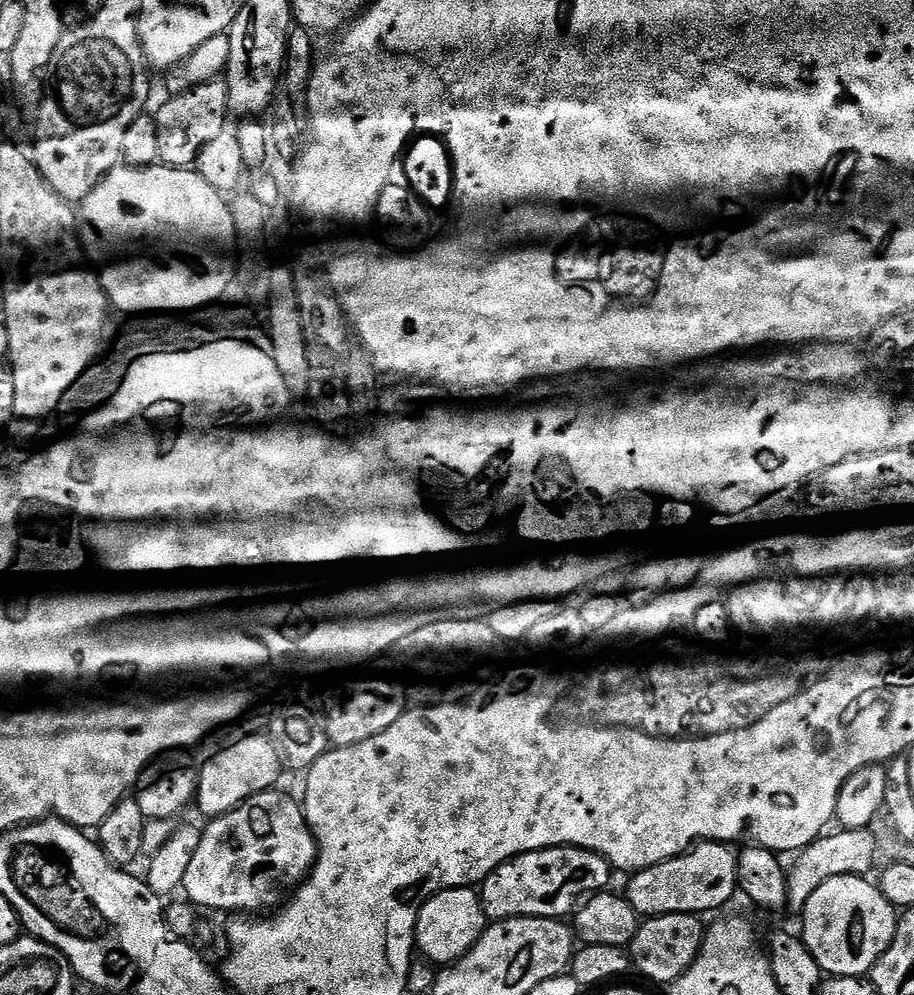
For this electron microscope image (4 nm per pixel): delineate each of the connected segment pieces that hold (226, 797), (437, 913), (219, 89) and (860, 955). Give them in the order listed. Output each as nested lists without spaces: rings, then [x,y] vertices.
[[[267,735],[240,740],[198,768],[195,807],[200,807],[201,814],[208,822],[226,817],[236,808],[242,808],[263,797],[260,796],[263,792],[270,791],[280,780],[280,768],[282,769],[280,752]]]
[[[475,887],[455,888],[431,896],[420,908],[416,923],[416,948],[432,966],[452,966],[464,957],[484,933],[486,917]]]
[[[217,78],[167,98],[169,100],[154,112],[158,126],[159,163],[167,164],[170,168],[192,168],[198,154],[202,154],[202,146],[207,146],[226,127],[227,120],[224,119],[230,116],[228,81]]]
[[[861,876],[828,880],[810,896],[802,910],[804,945],[814,954],[821,973],[829,977],[864,978],[892,944],[898,923],[897,909],[889,904],[875,883]]]

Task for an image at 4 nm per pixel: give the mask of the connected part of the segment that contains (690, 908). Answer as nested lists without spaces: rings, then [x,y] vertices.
[[[711,842],[701,843],[674,860],[667,860],[645,872],[633,875],[626,899],[637,917],[696,916],[700,912],[716,912],[724,908],[738,892],[736,882],[737,857],[733,849]]]

